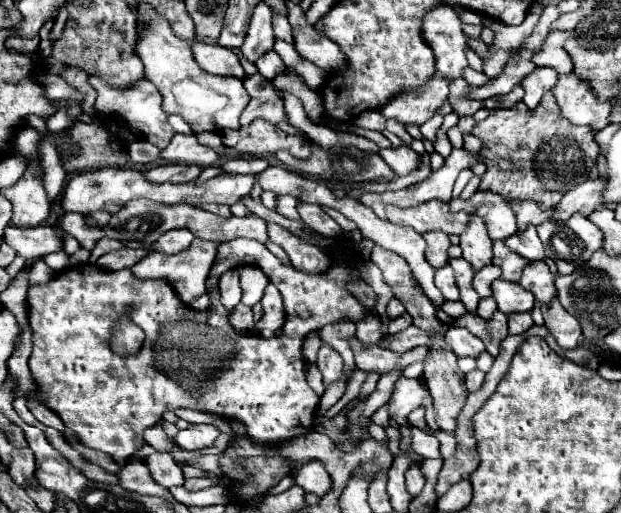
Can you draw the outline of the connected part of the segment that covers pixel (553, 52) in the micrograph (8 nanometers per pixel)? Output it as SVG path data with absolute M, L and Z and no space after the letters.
M552 30L548 34L548 38L542 44L542 50L536 52L536 56L532 60L536 60L536 66L548 66L552 70L556 70L558 74L570 74L574 70L572 58L568 56L568 52L564 50L564 42L568 40L568 32L562 30Z

